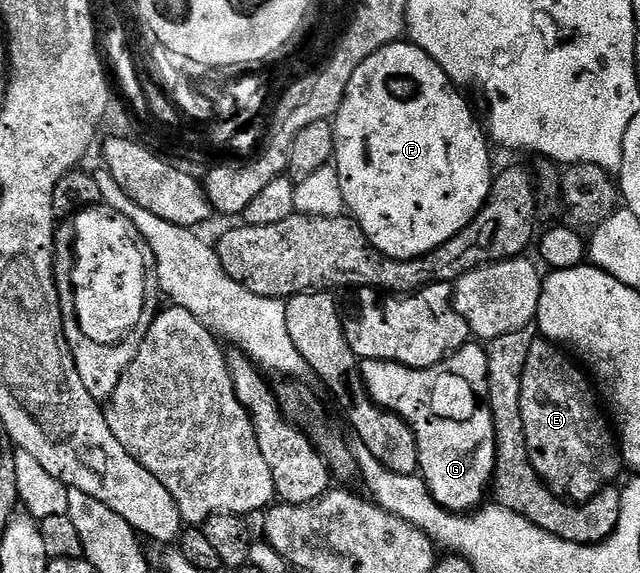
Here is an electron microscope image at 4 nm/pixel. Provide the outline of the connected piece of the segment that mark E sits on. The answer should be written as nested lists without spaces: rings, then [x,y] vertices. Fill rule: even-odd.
[[[538,336],[534,344],[530,344],[530,356],[526,356],[522,372],[522,428],[526,428],[526,448],[530,452],[530,464],[534,464],[534,472],[538,472],[538,476],[558,497],[573,504],[588,502],[601,490],[611,487],[615,483],[612,481],[622,471],[617,435],[598,401],[589,375],[561,347],[543,336]]]

